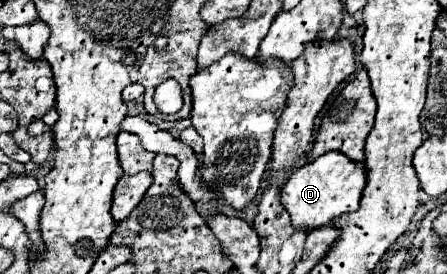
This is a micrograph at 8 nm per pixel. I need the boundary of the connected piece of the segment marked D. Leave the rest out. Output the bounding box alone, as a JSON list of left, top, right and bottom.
[282,152,366,230]

